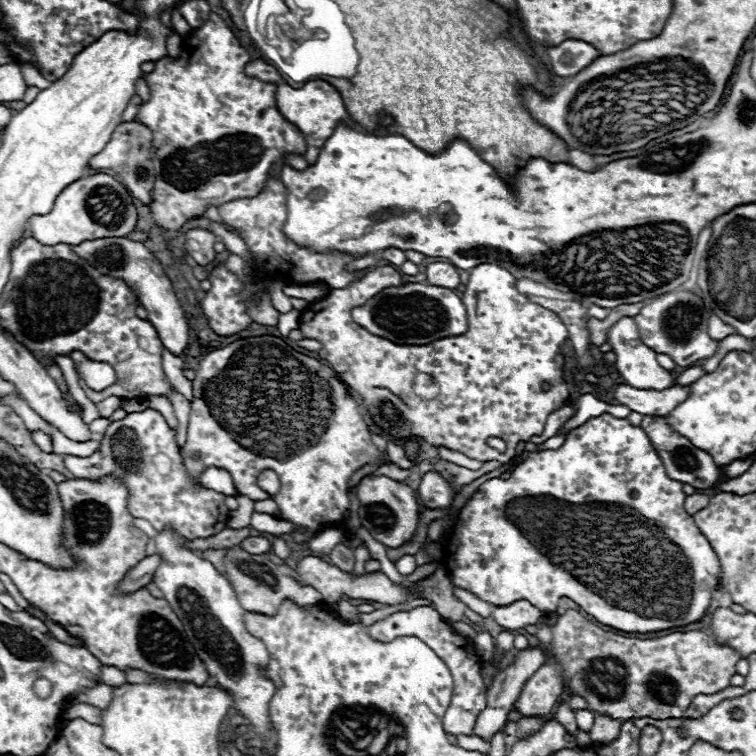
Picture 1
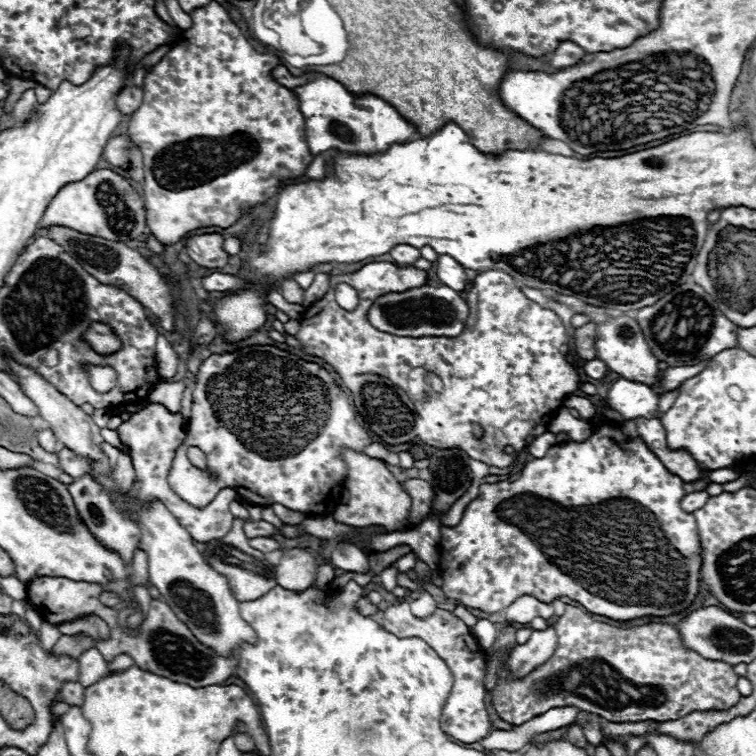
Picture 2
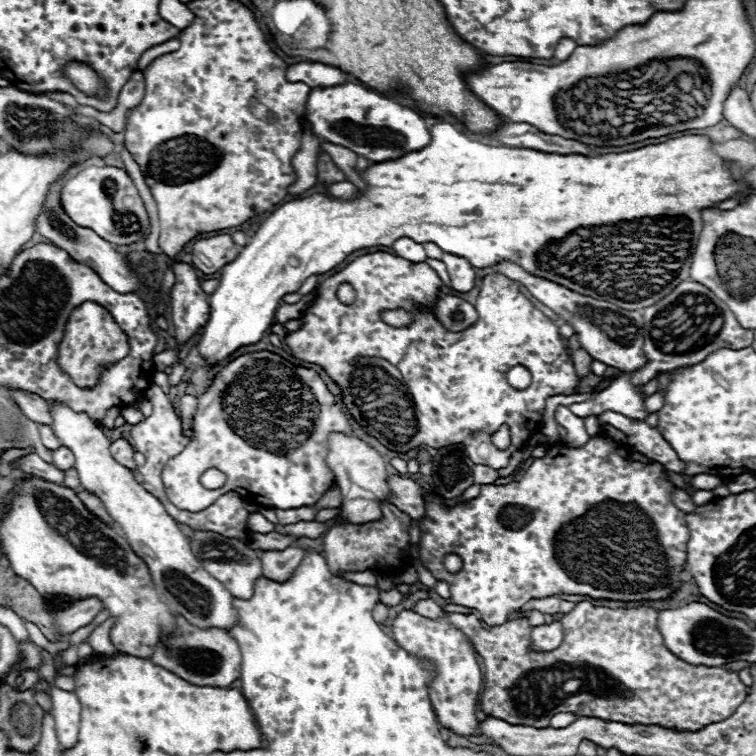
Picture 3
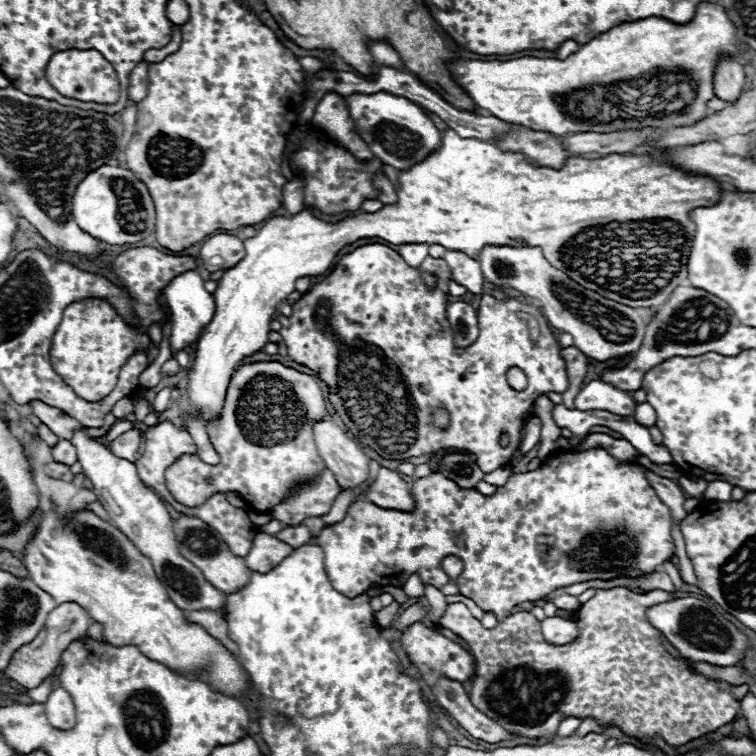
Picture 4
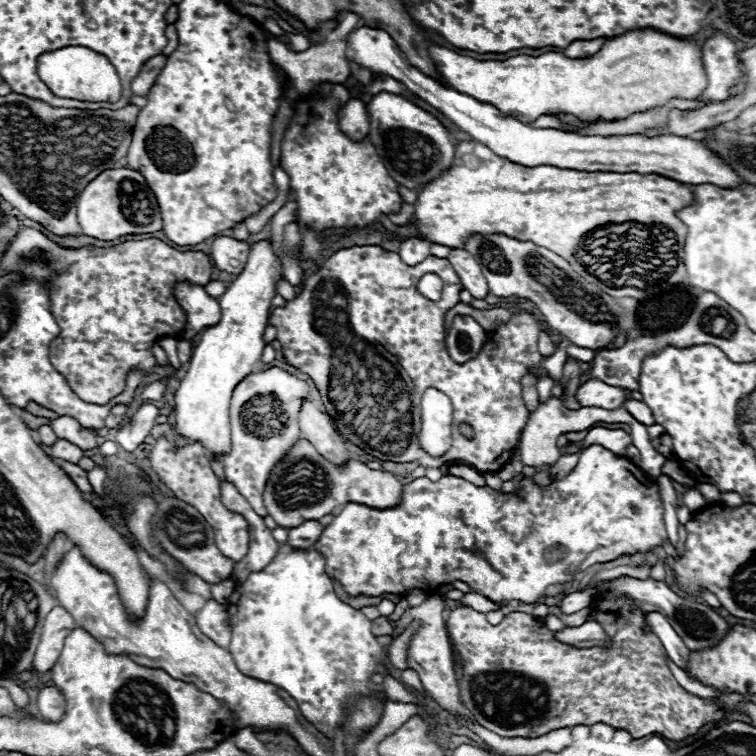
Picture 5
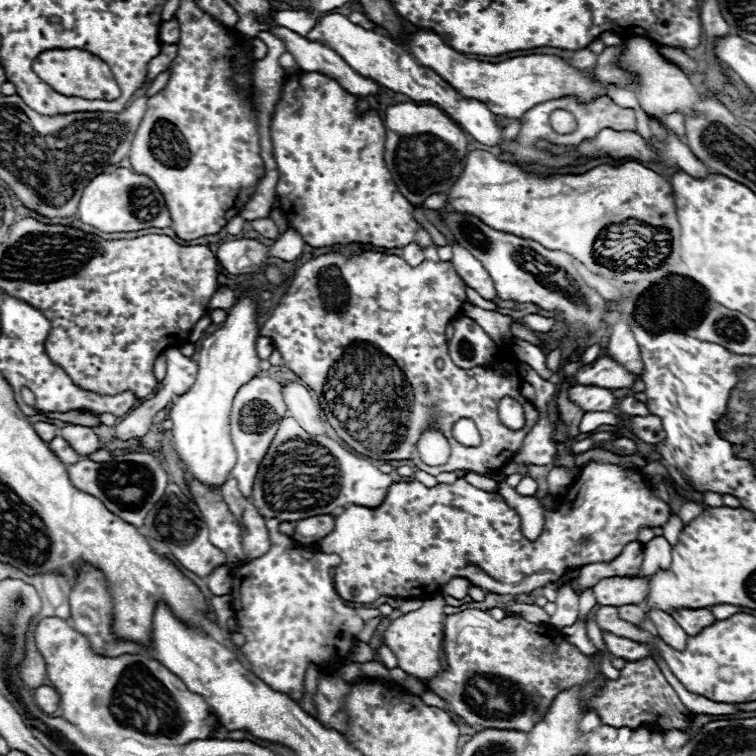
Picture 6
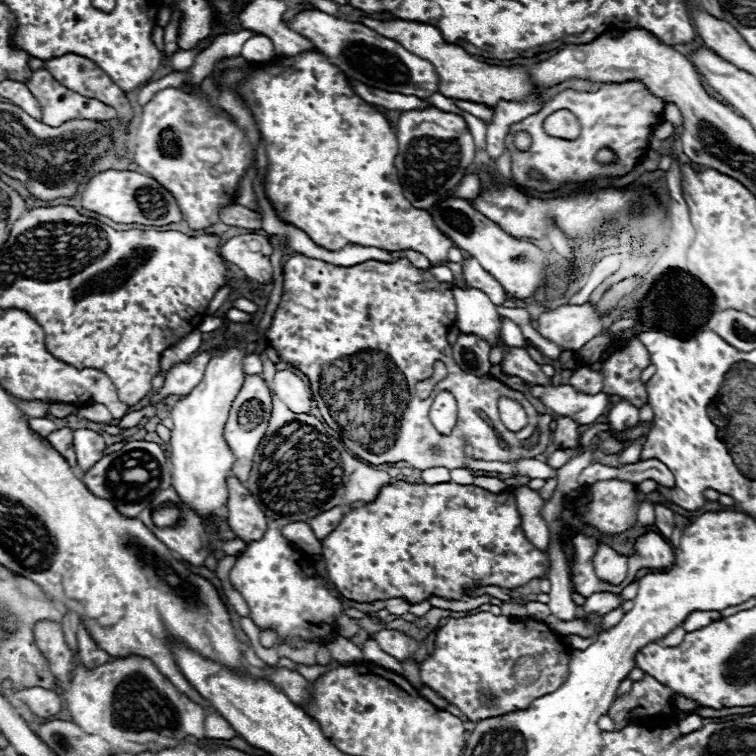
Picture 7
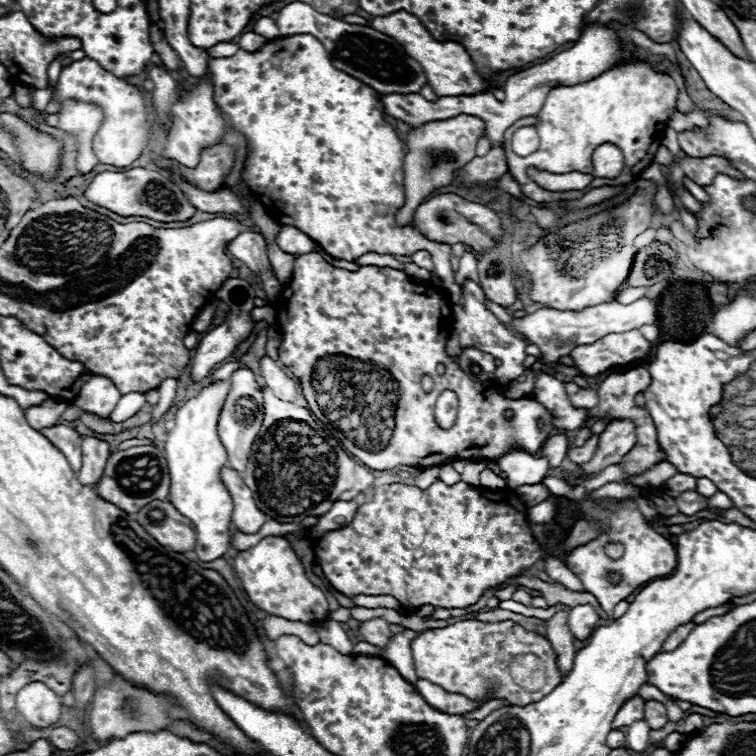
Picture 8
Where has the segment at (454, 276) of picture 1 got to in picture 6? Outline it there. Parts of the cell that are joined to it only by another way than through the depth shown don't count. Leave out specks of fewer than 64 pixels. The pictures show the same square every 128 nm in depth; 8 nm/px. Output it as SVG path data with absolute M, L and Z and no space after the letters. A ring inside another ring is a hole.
M452 244L452 246L454 246L452 264L454 264L454 270L458 272L458 276L460 276L470 288L478 290L484 300L494 300L494 298L496 298L494 282L492 282L492 278L488 276L488 272L484 270L484 266L482 266L468 250L462 250L458 244Z

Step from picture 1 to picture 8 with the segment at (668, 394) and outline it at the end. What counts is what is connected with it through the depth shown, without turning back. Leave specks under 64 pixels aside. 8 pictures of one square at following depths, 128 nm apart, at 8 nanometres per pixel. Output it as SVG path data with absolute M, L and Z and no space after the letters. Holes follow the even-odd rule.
M544 372L538 374L530 398L542 404L552 414L554 430L578 430L588 416L588 410L572 408L564 390L564 382Z

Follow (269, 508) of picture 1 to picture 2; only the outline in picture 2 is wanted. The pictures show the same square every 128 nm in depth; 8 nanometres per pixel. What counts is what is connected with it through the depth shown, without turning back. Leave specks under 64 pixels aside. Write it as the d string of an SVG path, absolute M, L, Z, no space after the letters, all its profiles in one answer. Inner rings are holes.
M272 504L270 508L276 512L276 516L278 516L284 524L300 524L300 522L304 522L304 520L308 518L306 514L302 514L302 512L294 512L294 510L288 510L288 508L284 508L282 504Z

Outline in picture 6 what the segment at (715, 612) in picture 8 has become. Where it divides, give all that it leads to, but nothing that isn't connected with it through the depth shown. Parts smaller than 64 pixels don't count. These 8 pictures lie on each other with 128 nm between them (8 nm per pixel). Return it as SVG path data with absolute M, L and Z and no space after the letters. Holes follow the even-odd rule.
M686 608L686 610L678 610L678 612L674 612L674 620L682 626L682 630L688 636L692 636L692 634L704 630L708 624L714 624L716 622L714 614L708 608L698 608L698 610Z

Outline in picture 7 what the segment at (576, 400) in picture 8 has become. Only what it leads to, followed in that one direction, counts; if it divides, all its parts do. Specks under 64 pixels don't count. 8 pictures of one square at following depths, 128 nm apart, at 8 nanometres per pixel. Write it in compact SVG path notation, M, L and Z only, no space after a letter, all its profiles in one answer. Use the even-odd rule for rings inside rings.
M580 366L570 378L570 386L582 394L598 394L602 390L602 372Z

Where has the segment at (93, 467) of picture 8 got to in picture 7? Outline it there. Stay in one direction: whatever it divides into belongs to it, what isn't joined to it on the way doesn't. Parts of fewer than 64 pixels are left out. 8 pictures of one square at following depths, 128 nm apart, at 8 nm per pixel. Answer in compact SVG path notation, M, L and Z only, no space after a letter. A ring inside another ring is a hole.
M74 430L74 450L82 472L88 472L104 456L104 448L104 438L98 432Z

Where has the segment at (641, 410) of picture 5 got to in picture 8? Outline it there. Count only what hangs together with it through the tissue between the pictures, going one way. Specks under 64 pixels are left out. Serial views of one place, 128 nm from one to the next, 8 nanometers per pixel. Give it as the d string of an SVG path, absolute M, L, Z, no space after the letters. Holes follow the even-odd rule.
M630 420L608 424L608 428L600 434L596 454L592 456L592 460L580 466L578 474L590 478L592 474L602 472L610 464L618 464L622 456L634 446L634 442L636 442L636 434L634 434L634 424Z

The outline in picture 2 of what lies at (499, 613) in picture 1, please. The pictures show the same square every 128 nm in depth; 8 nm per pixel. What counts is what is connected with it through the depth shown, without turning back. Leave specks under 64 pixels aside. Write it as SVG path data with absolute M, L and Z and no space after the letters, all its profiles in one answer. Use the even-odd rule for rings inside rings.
M522 596L504 610L504 616L508 618L510 624L530 624L532 618L536 616L548 620L550 616L554 616L554 602L546 604L536 600L534 596Z

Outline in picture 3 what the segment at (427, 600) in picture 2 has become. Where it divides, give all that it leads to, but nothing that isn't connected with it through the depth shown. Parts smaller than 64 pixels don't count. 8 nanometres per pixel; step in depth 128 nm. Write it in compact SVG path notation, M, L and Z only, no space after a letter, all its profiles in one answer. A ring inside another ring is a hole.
M420 600L420 602L416 604L414 612L420 614L420 616L426 616L426 618L430 618L430 620L436 620L436 618L440 618L440 616L444 614L444 610L442 610L434 600Z

